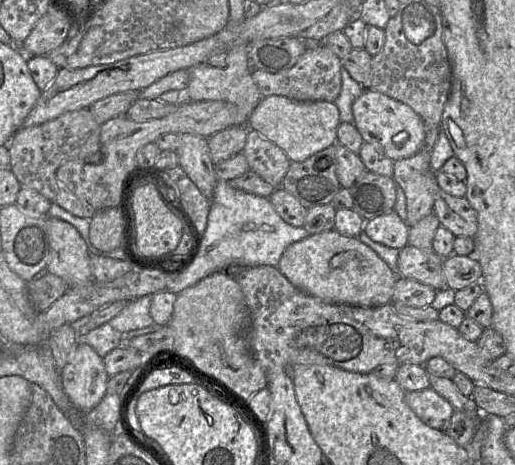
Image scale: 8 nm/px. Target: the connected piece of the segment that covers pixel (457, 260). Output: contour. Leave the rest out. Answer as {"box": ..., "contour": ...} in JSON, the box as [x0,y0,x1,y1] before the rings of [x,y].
{"box":[443,254,482,291],"contour":[[[452,254],[443,260],[446,286],[455,291],[482,280],[482,269],[475,256]]]}

